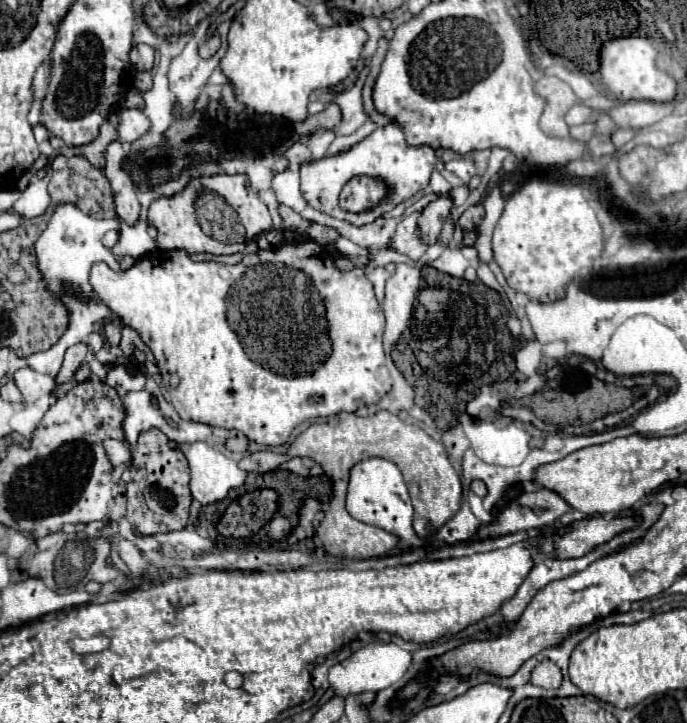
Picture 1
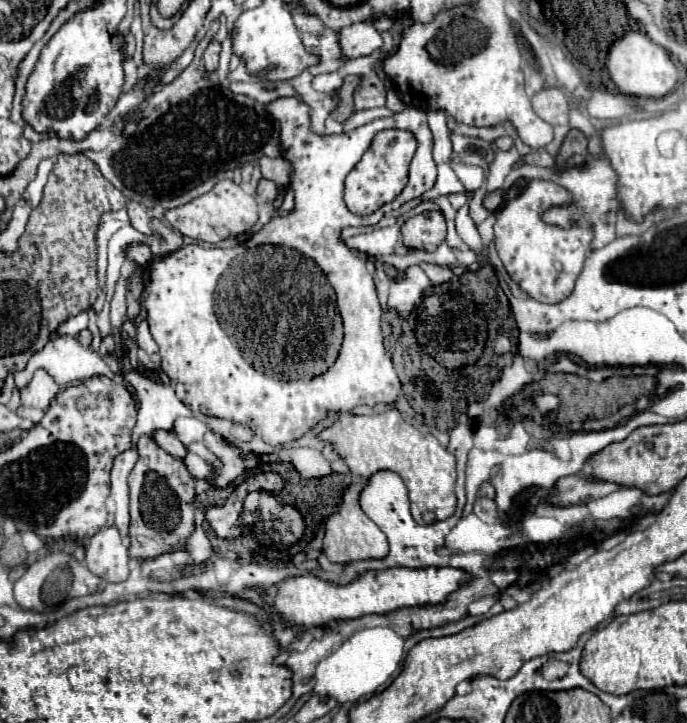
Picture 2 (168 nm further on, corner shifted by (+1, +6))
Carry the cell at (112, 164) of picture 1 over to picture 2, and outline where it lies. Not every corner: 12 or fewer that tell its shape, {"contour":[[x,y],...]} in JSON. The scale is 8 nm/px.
{"contour":[[128,203],[128,217],[134,229],[152,233],[146,207]]}

